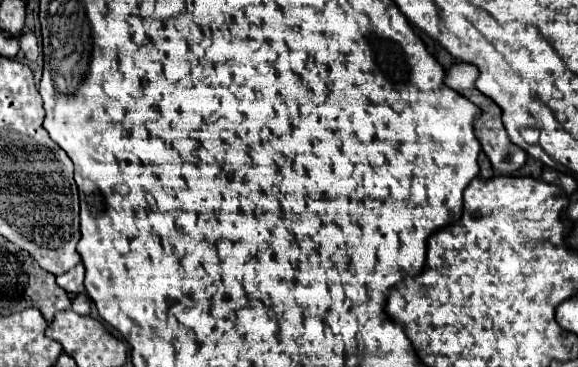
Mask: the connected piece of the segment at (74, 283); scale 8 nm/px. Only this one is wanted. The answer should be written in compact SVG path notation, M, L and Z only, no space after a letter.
M79 263L79 265L75 265L73 269L69 269L67 273L63 273L63 275L59 275L57 277L57 285L59 287L63 287L67 293L81 293L81 291L85 291L85 287L83 287L83 277L85 277L85 269L83 269L83 263Z

